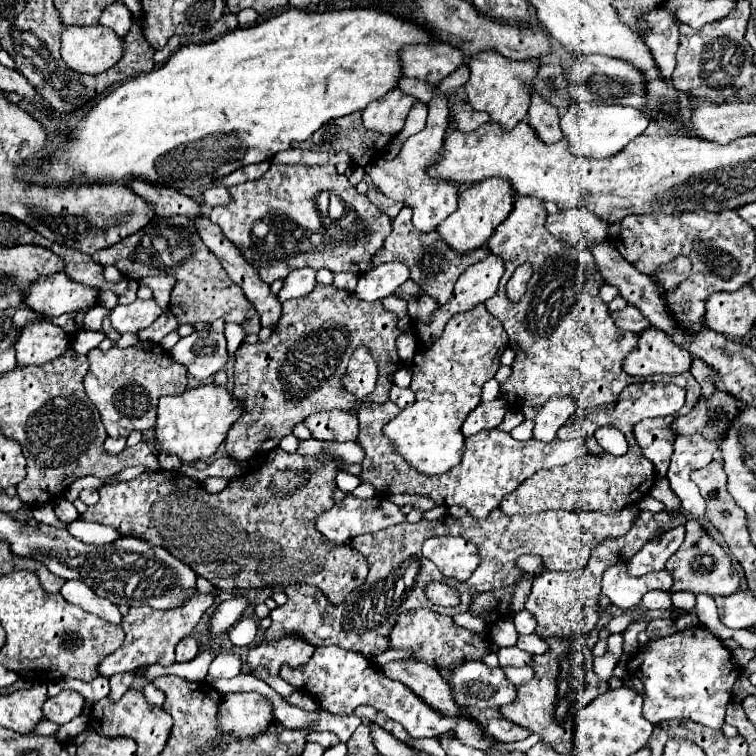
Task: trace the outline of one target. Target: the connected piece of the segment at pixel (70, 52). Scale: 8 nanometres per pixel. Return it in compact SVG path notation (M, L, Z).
M103 25L65 27L61 33L61 59L77 73L103 73L121 59L121 53L123 41Z

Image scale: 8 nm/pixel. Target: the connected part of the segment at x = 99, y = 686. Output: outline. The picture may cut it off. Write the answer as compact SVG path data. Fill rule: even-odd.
M99 675L91 683L83 683L83 681L77 681L77 679L61 679L61 681L55 681L55 683L49 683L49 695L59 693L61 689L79 691L89 703L95 703L95 701L107 697L111 687L109 687L109 677L103 677L103 675Z

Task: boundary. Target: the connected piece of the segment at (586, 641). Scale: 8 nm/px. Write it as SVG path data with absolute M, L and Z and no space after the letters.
M595 631L579 637L571 637L571 641L547 639L551 651L545 655L533 657L535 677L527 685L519 687L519 701L515 705L505 705L501 715L515 725L529 729L531 733L541 735L541 741L551 745L557 753L573 751L573 719L579 709L583 709L597 695L607 691L607 681L601 681L593 671L593 653L591 647L595 643Z

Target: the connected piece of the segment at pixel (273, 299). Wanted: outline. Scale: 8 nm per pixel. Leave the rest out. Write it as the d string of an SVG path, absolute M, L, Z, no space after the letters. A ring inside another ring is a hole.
M203 215L199 221L195 221L195 227L199 229L199 235L201 235L203 243L217 255L217 259L221 261L223 269L227 271L227 275L245 291L245 297L255 305L255 309L257 309L257 313L259 313L259 317L261 317L261 325L263 325L265 329L275 329L277 323L279 323L279 319L283 317L283 309L281 309L279 297L277 297L277 295L271 291L271 287L259 277L259 271L245 261L245 257L239 253L239 249L235 249L235 245L231 245L231 241L227 241L227 239L223 237L221 229L219 229L215 223L211 223L207 215Z

